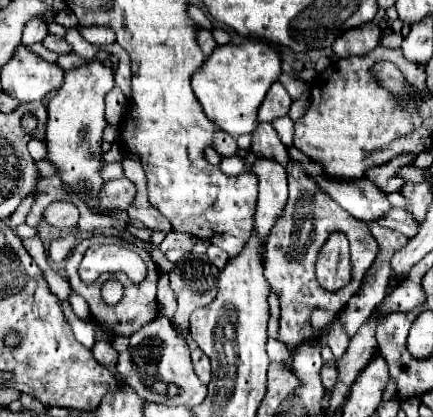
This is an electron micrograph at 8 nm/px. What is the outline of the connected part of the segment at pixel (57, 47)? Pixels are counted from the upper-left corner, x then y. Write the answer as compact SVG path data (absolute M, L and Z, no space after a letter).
M52 33L46 35L46 39L42 41L42 45L44 45L46 49L54 51L54 53L70 53L70 51L72 51L72 45L70 45L68 41L64 41L64 39L60 39L60 37L52 35Z

